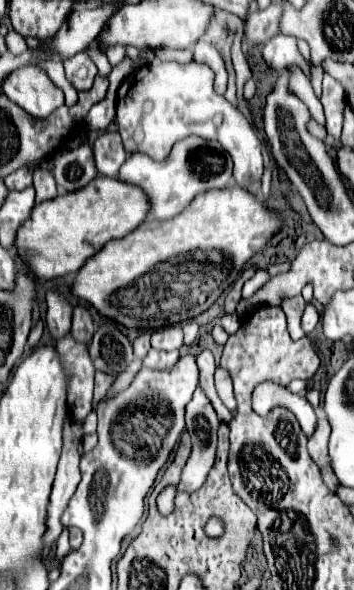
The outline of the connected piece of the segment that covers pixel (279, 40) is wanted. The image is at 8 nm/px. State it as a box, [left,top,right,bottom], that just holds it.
[263,33,311,79]

